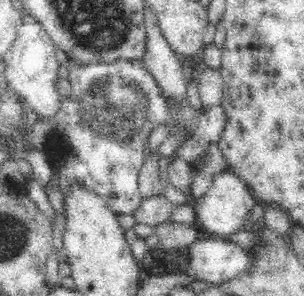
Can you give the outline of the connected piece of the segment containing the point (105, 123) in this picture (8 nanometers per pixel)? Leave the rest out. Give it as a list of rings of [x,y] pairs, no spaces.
[[[122,57],[111,63],[78,63],[68,58],[61,71],[71,84],[71,93],[67,97],[60,94],[56,96],[55,111],[51,115],[42,115],[42,111],[34,111],[37,114],[37,122],[41,120],[45,125],[49,125],[49,135],[43,152],[51,162],[52,175],[59,183],[59,191],[66,197],[71,190],[79,187],[99,195],[116,214],[135,217],[137,210],[142,206],[138,178],[147,159],[143,149],[149,145],[151,131],[167,119],[165,98],[161,97],[159,88],[143,63],[132,62]]]

